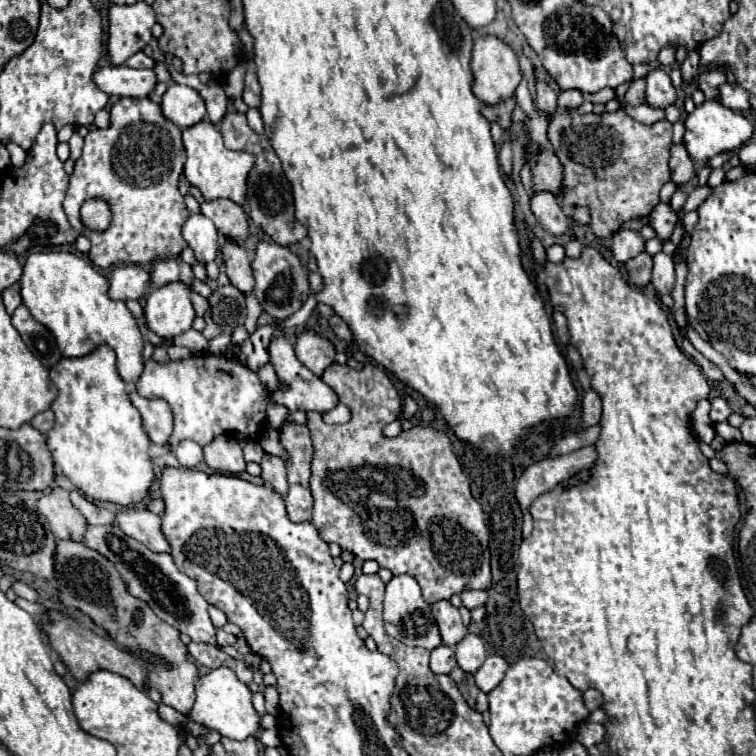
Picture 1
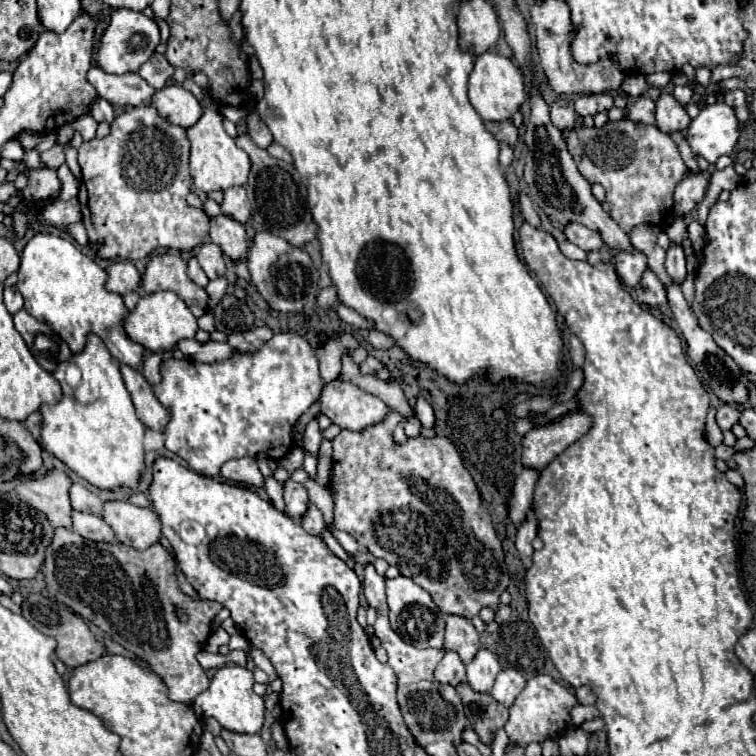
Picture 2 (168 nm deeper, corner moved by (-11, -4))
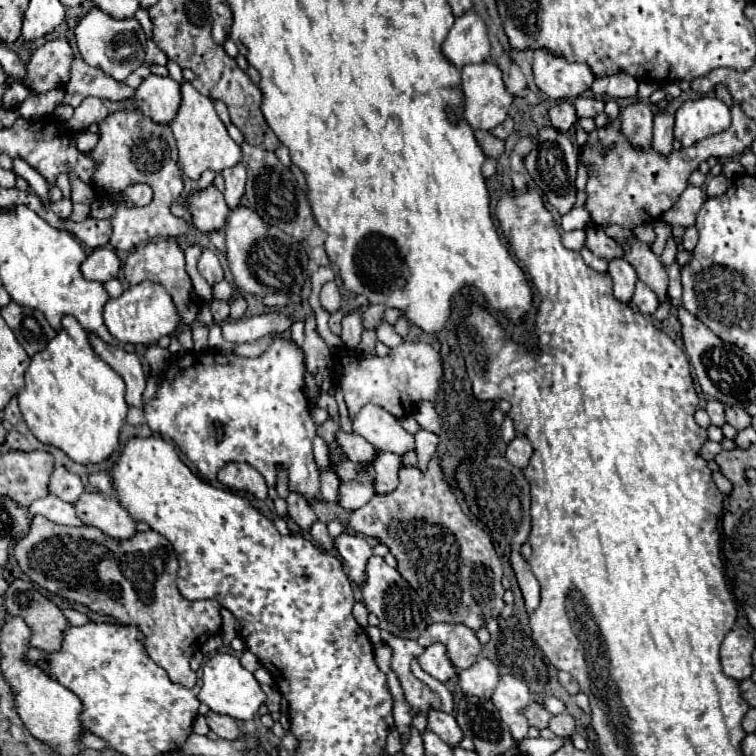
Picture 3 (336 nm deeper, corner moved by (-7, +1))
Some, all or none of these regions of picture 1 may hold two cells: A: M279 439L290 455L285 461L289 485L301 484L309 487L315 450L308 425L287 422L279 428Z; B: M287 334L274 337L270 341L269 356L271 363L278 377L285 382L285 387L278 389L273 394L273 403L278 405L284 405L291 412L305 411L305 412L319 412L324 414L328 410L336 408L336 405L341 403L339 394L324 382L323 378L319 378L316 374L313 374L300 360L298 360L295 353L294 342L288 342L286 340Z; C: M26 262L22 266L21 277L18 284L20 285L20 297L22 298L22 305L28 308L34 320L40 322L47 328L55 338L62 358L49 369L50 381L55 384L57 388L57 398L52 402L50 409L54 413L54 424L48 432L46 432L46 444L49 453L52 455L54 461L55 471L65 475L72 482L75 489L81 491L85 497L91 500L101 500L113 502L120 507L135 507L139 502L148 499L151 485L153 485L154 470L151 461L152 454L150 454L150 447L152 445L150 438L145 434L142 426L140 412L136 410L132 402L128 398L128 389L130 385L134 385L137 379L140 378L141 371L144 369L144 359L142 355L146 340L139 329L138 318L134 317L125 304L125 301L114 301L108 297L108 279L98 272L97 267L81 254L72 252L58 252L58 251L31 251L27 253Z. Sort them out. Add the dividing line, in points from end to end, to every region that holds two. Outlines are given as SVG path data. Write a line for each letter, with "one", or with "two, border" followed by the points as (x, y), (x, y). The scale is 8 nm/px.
A: one
B: one
C: two, border (62, 357), (83, 355), (97, 345), (105, 343), (113, 350), (117, 373), (128, 386)

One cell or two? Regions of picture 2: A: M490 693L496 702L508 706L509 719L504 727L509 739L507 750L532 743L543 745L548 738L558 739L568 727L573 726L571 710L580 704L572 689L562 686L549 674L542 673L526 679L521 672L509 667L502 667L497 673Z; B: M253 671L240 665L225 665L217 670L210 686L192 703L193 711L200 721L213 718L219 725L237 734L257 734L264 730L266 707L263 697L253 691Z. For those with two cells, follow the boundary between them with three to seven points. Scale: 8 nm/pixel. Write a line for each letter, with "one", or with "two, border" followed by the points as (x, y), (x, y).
A: two, border (526, 679), (524, 685), (508, 707)
B: one

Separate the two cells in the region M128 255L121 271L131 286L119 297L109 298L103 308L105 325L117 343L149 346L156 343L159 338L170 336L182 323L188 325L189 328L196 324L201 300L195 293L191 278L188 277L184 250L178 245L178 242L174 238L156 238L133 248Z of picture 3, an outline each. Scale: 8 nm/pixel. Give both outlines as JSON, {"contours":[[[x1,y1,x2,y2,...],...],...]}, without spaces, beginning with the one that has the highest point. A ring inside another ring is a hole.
{"contours":[[[156,238,133,248,128,255,121,268,128,283,134,286,142,281,152,281,152,283,163,285,179,313,180,324,188,325,189,328,196,324,201,300,195,293,191,278,188,277,184,250,178,245,178,242,174,238]],[[142,281,130,286,119,297,109,298,103,308,103,319,109,333,117,343,132,345,153,345,159,338,170,336,180,325,180,317,175,304,163,285]]]}

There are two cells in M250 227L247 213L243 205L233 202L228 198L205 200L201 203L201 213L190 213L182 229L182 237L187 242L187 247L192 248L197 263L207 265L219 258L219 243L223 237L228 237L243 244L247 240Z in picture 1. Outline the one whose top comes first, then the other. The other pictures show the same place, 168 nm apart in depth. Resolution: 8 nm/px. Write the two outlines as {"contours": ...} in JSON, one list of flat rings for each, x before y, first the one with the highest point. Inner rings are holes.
{"contours":[[[228,198,205,200,201,203,201,213,212,220,221,237,228,237,243,244,250,230,247,213,243,205]],[[190,213,182,229,182,237,187,247,192,248,197,263,207,265,218,260,222,237,212,220,205,218,202,213]]]}

